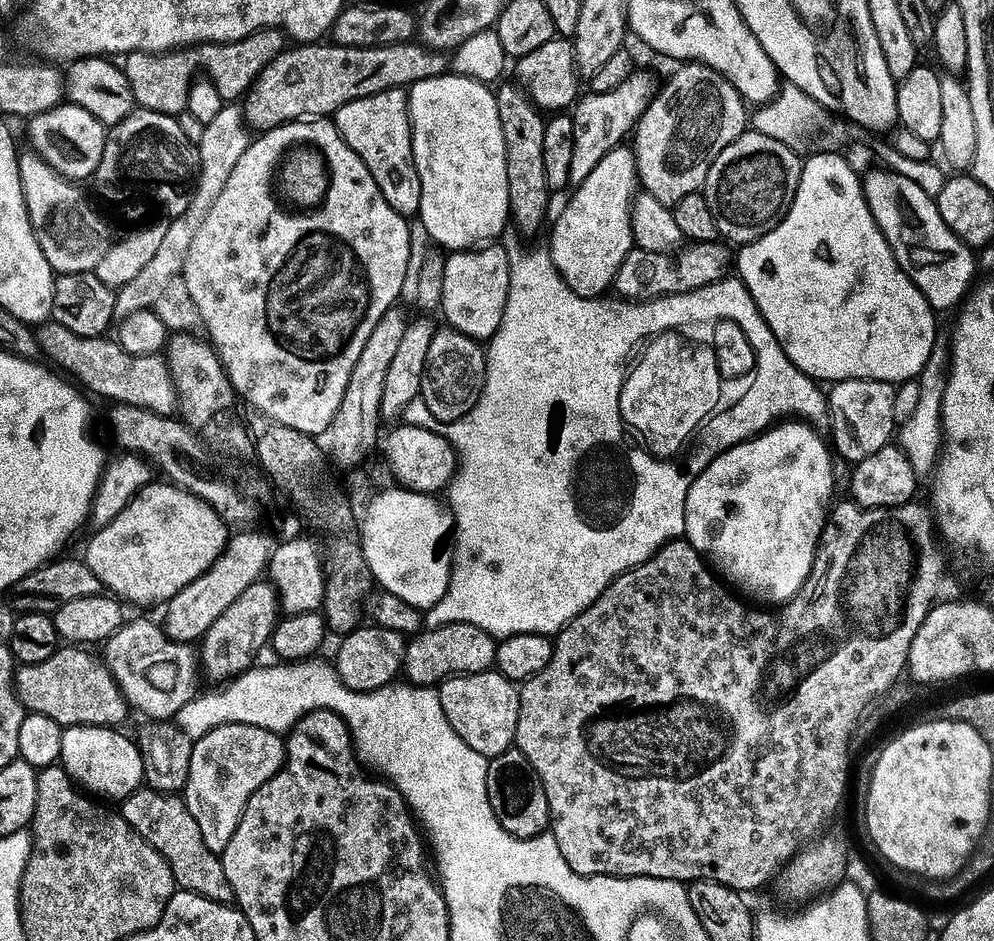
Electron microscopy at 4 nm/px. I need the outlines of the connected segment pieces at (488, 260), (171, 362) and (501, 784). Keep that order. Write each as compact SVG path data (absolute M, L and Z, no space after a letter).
M499 245L486 246L467 252L453 253L447 257L445 266L444 294L442 300L442 314L445 315L447 325L458 329L460 333L466 334L481 342L491 341L501 322L504 320L506 302L509 298L509 280L511 266L511 255Z
M153 309L127 316L121 324L116 334L117 343L121 344L123 349L132 356L159 355L165 351L168 339L172 339L168 344L168 352L166 351L168 369L171 370L179 392L180 410L182 414L183 412L185 414L182 416L183 421L194 432L203 432L202 430L214 425L222 414L232 409L235 402L238 402L238 395L211 343L198 339L198 336L193 333L177 333L170 338L168 328Z
M513 746L506 754L498 754L498 758L488 761L486 790L490 806L506 834L519 840L529 840L549 831L552 815L550 802L546 802L542 778L538 778L538 770L530 766L530 758L526 758L526 754L522 754L519 748Z

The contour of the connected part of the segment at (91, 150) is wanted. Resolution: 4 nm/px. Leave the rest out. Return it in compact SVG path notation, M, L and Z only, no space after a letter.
M62 104L52 111L33 116L27 126L28 138L33 146L31 149L49 166L73 182L95 177L98 166L102 164L109 131L94 114L76 105Z

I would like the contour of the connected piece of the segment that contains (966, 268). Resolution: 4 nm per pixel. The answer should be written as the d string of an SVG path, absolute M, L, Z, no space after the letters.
M872 170L863 177L864 197L874 222L886 238L898 266L922 290L933 312L943 314L959 309L973 287L977 253L967 248L942 222L935 199L916 180L900 172Z

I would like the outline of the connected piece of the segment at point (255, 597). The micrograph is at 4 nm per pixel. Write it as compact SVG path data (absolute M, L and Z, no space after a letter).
M257 582L210 626L198 644L198 660L203 671L212 680L231 682L253 667L256 652L266 649L273 643L278 621L281 619L280 594L271 582Z

